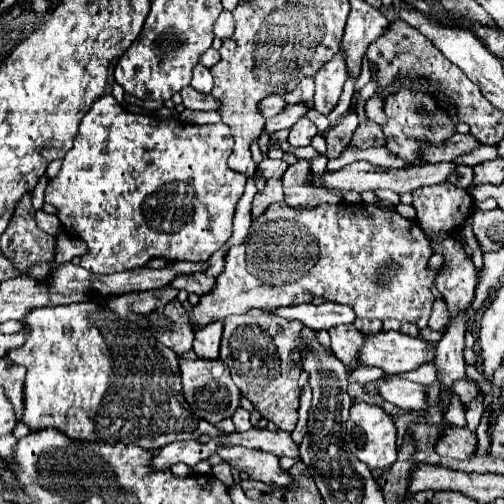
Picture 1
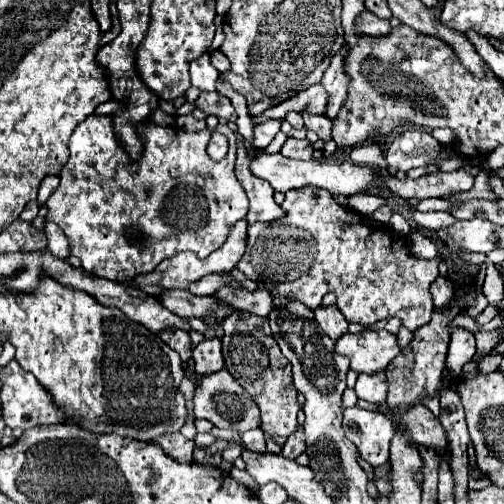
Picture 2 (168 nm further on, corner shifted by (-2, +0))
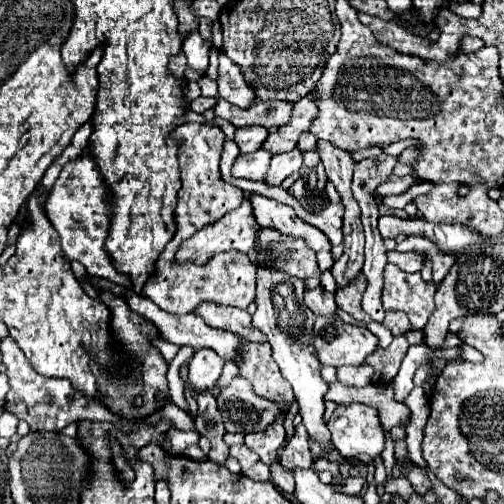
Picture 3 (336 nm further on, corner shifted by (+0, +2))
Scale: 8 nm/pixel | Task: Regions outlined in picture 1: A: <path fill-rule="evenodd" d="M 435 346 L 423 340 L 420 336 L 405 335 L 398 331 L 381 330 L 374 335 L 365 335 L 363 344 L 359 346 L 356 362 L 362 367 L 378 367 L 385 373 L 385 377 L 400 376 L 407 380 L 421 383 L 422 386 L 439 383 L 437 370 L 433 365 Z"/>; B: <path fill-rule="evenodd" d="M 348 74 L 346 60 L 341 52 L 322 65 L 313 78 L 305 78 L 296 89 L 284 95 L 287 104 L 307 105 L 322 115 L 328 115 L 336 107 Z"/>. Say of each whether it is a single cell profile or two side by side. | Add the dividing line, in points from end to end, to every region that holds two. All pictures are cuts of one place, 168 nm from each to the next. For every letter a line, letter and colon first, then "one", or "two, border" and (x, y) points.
A: two, border (432, 362), (429, 361), (417, 369), (399, 375)
B: two, border (313, 78), (314, 93), (315, 107)

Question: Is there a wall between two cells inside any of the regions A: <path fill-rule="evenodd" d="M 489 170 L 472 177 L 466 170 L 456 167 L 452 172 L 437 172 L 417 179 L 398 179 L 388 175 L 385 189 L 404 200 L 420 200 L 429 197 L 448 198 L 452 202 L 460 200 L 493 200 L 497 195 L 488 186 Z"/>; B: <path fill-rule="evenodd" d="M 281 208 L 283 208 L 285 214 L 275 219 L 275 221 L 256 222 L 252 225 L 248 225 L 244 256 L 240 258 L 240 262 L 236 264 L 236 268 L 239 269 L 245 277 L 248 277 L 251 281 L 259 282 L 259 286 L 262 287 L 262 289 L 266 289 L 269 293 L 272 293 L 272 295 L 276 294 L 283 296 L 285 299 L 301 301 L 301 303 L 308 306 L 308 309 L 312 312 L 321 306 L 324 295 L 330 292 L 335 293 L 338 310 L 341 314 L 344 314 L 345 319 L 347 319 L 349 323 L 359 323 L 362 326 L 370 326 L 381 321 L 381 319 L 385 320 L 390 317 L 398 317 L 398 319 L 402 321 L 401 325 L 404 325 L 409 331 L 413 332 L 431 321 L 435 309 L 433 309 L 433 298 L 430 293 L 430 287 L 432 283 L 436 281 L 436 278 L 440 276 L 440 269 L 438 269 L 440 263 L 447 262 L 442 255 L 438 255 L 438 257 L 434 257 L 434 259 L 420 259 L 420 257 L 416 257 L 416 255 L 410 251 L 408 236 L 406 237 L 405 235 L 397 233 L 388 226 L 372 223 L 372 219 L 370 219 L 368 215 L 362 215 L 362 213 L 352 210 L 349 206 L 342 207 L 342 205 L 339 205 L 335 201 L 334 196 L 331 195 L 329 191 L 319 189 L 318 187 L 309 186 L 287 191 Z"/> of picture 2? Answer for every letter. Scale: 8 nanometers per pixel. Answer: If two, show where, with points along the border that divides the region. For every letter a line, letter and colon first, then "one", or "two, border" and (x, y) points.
A: two, border (475, 177), (473, 185), (469, 189), (461, 193), (452, 194), (448, 198)
B: one

